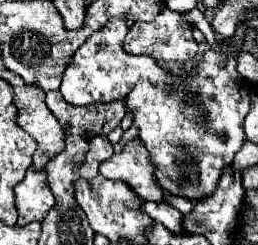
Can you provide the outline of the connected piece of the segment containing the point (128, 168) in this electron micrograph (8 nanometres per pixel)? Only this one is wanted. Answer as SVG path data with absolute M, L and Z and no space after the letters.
M132 139L124 145L120 155L110 157L100 165L100 175L106 179L126 181L144 201L162 201L164 189L156 183L150 153L140 139Z

